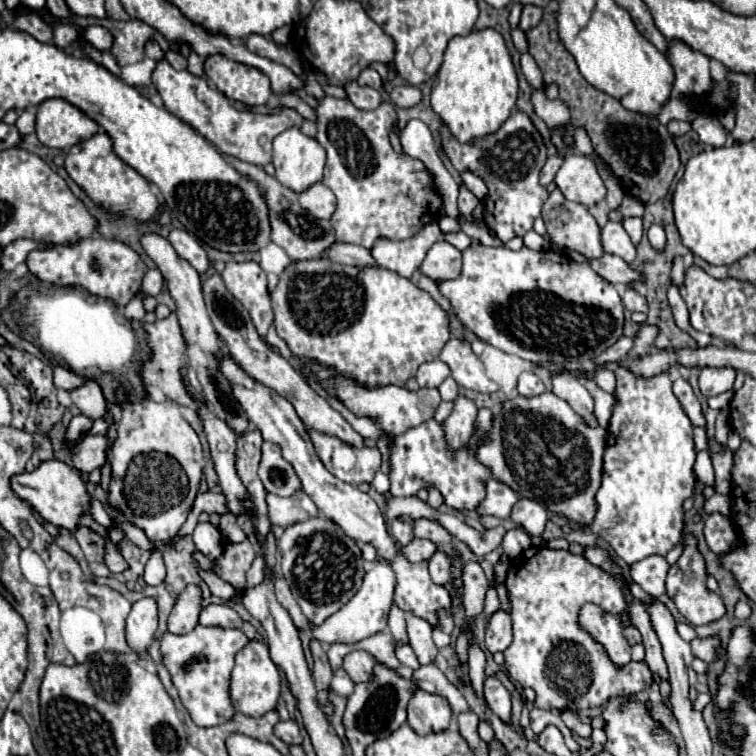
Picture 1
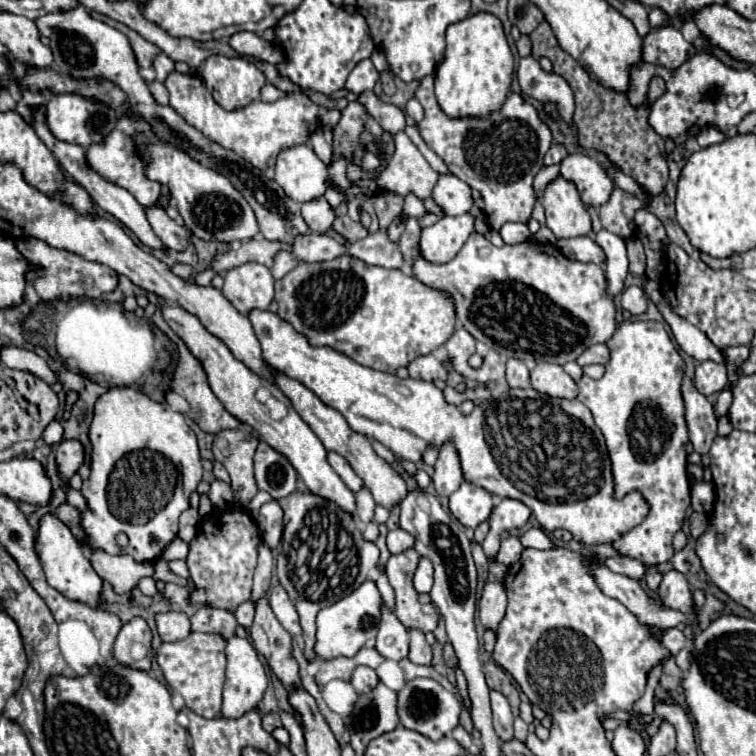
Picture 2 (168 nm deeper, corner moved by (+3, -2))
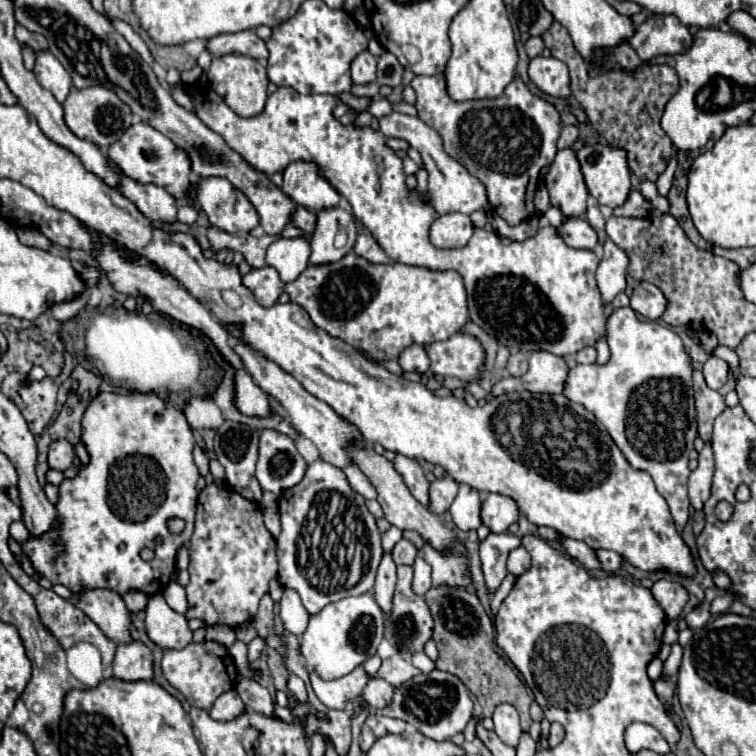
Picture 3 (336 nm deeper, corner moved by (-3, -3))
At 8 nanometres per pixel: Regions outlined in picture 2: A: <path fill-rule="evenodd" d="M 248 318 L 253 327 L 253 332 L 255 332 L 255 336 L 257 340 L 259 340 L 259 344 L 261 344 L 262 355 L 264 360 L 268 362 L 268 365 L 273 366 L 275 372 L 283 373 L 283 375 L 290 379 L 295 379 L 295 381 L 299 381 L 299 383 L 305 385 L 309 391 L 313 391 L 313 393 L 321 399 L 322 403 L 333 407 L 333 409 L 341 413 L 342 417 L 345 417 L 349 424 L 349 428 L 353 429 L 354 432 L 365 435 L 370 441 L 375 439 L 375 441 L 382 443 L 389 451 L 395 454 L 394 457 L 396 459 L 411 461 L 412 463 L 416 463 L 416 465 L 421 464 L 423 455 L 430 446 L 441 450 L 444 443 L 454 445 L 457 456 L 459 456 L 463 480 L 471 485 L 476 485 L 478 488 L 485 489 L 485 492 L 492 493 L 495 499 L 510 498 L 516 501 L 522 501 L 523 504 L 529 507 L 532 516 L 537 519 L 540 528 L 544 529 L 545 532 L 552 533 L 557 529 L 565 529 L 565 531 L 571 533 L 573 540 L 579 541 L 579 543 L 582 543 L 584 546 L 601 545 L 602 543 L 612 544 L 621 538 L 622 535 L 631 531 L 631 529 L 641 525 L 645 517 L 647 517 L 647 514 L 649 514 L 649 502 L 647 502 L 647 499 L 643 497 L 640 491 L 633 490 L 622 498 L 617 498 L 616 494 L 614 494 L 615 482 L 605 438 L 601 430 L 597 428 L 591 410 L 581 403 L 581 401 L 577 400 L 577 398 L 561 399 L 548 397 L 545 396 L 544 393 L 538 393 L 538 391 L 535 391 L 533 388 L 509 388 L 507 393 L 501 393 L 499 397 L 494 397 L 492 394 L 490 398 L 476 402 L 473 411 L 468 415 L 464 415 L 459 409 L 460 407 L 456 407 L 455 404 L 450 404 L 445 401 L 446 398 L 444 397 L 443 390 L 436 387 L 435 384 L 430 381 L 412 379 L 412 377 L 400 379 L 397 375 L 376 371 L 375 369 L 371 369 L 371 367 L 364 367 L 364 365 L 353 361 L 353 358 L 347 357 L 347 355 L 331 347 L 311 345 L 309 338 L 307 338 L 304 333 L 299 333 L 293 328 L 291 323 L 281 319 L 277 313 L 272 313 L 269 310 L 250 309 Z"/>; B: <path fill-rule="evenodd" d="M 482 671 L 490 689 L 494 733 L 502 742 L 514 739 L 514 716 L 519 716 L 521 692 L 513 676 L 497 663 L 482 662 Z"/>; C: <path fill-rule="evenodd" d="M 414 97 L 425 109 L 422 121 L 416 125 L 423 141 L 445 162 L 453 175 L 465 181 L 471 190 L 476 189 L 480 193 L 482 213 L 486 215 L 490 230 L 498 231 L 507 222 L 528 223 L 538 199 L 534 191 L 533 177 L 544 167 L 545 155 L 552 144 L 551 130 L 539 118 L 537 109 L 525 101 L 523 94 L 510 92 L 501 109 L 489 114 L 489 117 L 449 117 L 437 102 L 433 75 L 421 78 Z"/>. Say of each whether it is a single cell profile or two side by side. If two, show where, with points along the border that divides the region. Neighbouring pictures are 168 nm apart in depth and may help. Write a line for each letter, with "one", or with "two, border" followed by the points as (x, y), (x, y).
A: one
B: two, border (490, 691), (496, 690), (506, 698), (513, 716)
C: one

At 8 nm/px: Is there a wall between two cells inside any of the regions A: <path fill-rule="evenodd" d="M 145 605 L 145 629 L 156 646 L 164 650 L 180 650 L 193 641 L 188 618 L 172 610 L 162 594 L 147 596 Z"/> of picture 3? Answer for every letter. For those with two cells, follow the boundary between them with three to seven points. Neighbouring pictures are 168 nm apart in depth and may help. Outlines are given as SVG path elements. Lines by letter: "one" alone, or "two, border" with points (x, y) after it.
A: one

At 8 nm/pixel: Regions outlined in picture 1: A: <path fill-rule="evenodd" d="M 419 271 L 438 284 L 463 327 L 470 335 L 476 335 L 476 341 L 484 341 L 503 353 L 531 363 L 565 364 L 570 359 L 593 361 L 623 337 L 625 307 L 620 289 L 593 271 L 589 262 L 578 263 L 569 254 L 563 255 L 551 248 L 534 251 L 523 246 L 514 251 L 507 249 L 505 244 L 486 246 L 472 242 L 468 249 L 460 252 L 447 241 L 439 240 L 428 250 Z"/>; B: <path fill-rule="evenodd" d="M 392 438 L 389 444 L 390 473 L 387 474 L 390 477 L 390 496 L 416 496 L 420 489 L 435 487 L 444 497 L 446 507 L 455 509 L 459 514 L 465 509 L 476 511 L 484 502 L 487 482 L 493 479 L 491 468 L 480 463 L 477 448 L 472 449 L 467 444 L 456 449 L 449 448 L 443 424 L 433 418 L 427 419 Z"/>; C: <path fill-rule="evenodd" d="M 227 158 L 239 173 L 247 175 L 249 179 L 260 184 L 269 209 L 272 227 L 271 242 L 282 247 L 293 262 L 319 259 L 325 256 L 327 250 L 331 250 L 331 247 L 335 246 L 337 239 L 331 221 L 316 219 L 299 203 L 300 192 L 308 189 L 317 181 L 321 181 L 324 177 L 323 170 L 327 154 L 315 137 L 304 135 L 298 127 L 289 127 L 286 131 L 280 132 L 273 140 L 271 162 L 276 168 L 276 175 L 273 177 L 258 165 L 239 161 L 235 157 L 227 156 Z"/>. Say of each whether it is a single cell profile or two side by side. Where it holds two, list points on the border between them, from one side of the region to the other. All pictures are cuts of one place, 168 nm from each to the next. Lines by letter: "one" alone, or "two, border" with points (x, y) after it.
A: two, border (462, 252), (459, 276), (444, 280), (438, 284)
B: one
C: two, border (275, 176), (278, 181), (298, 194)

